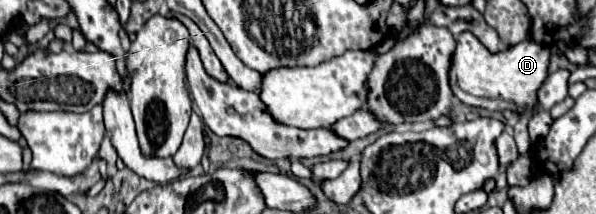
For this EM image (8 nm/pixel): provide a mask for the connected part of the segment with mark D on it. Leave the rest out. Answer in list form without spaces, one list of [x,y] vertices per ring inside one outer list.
[[[463,32],[457,36],[457,48],[451,64],[451,88],[453,94],[469,104],[479,106],[491,112],[511,110],[517,116],[515,122],[515,142],[519,154],[525,154],[531,148],[531,140],[527,134],[527,122],[537,112],[537,92],[545,78],[549,76],[549,48],[541,46],[533,40],[523,40],[515,46],[509,46],[497,54],[489,52],[473,34]]]

